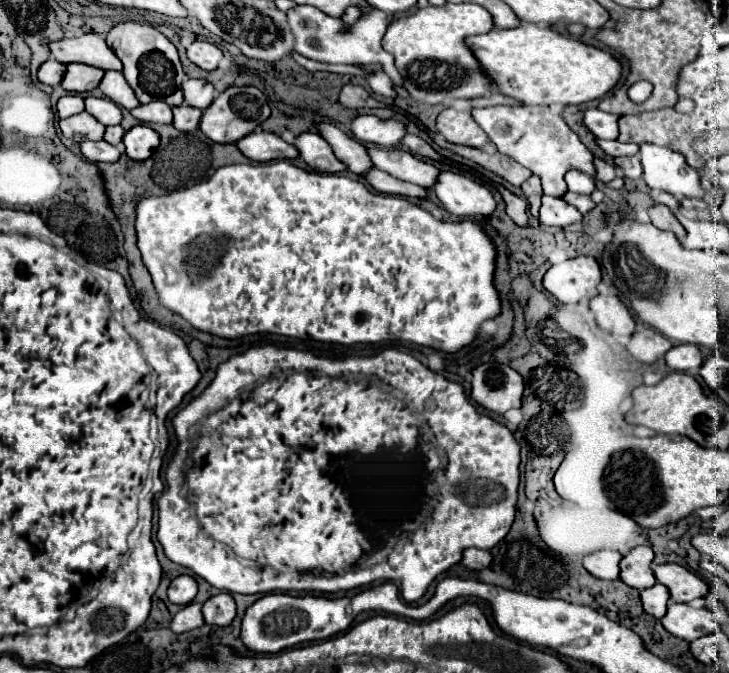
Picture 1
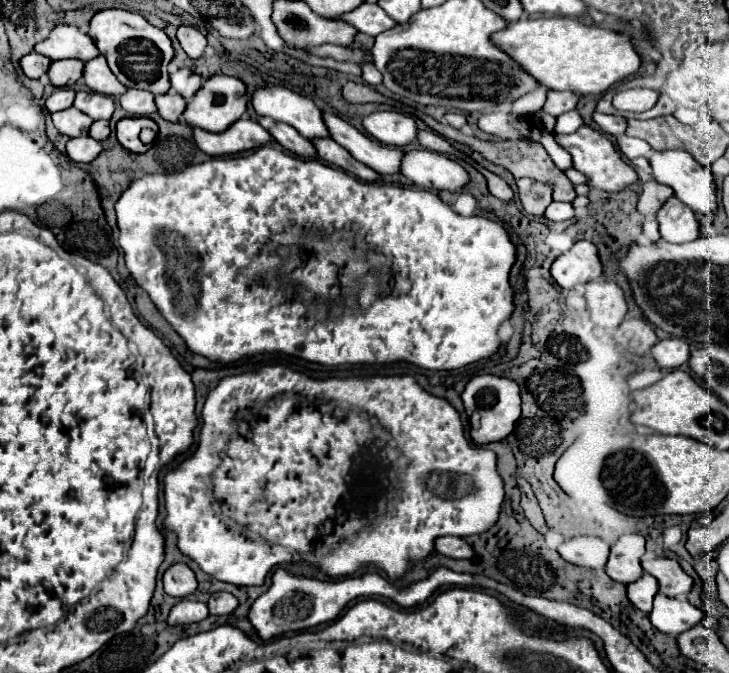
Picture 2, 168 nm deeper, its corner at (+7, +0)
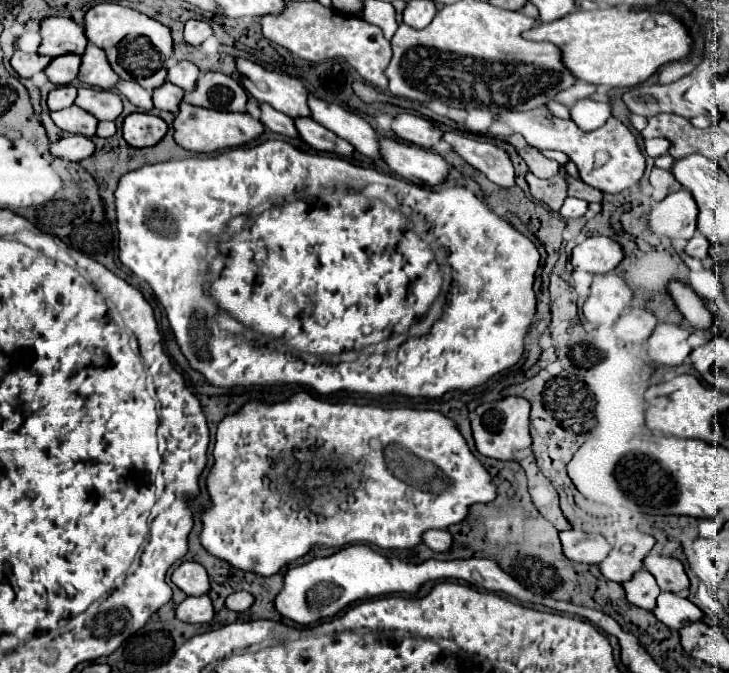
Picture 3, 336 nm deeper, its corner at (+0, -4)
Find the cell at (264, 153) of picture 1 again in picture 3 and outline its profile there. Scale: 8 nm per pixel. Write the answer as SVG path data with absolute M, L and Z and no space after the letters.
M187 102L179 104L179 112L175 114L173 120L173 138L175 142L191 152L215 152L215 150L225 150L225 148L235 148L241 144L247 144L249 140L257 138L263 134L263 124L253 118L251 114L235 114L235 112L215 112L207 108L199 108Z

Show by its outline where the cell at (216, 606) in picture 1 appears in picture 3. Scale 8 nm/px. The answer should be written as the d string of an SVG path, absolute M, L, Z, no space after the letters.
M233 592L231 596L227 596L225 600L225 606L229 610L235 610L235 612L243 612L247 610L249 606L253 604L253 596L249 592Z

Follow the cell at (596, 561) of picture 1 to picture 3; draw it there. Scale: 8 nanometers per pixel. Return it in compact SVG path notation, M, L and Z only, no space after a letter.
M579 530L561 532L561 544L569 560L583 564L601 564L611 550L611 544L601 534L587 534Z

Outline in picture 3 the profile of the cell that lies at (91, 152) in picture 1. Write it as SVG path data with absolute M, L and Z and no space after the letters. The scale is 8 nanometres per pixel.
M65 136L57 142L51 142L49 152L57 158L79 162L89 158L95 152L95 144L85 136Z

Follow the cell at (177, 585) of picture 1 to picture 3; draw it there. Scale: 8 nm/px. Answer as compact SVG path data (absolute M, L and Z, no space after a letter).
M183 562L179 564L173 574L171 580L187 594L187 596L203 596L209 592L209 578L207 572L201 564L197 562Z

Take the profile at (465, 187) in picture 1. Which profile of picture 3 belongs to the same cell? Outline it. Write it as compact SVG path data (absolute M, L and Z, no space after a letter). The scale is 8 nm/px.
M377 134L377 140L381 158L397 176L421 186L437 186L447 178L449 166L439 154L429 150L425 152L415 144L407 144L399 138L389 138L383 134Z

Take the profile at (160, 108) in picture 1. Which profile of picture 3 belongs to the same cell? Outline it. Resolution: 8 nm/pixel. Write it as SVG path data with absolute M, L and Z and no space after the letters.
M121 80L117 86L115 86L123 96L129 98L131 104L135 104L139 110L151 110L153 108L153 102L151 102L151 92L141 88L139 84L135 84L135 80Z

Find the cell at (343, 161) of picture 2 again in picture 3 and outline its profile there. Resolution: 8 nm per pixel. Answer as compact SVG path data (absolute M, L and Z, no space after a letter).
M299 118L295 120L295 128L299 136L317 152L327 152L327 154L337 154L349 158L353 154L353 146L347 144L347 140L335 136L331 130L323 128L319 122L313 118Z

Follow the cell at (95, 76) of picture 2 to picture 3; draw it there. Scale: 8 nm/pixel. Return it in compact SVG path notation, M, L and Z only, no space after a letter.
M89 44L85 48L77 80L95 88L113 88L119 82L119 76L115 76L113 68L107 64L105 52L95 48L95 44Z

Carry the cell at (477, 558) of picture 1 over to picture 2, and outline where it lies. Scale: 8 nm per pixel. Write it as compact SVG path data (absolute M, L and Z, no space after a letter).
M442 536L436 540L436 550L448 558L454 558L454 560L466 560L466 558L472 558L474 556L474 550L472 546L462 540L462 538L456 538L456 536Z

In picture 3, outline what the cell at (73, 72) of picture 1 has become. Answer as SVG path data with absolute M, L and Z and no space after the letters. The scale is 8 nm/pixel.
M77 54L57 56L45 68L45 74L55 86L65 86L65 84L71 84L77 78L79 66L81 66L81 56L77 56Z

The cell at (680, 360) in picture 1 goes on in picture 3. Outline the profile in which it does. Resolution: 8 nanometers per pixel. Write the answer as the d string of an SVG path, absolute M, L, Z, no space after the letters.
M657 324L655 332L647 340L647 354L653 362L663 366L679 366L689 356L691 346L687 342L689 332L675 324Z

